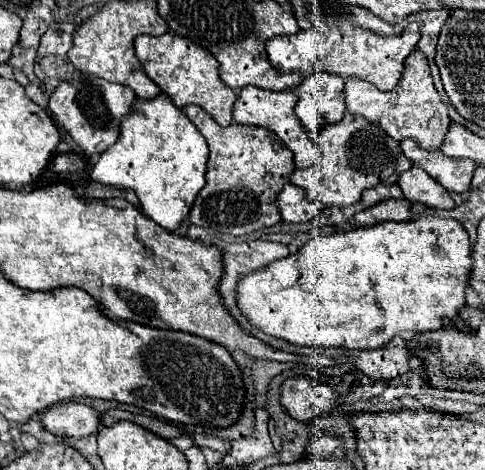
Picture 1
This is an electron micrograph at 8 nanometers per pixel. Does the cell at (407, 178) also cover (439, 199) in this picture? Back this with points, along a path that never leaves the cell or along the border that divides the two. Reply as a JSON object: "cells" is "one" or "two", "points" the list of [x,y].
{"cells":"one","points":[[433,190]]}

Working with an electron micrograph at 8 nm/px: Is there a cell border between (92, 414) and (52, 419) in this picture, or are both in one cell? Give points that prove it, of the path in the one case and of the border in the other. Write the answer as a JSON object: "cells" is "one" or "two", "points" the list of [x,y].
{"cells":"one","points":[[71,417]]}

